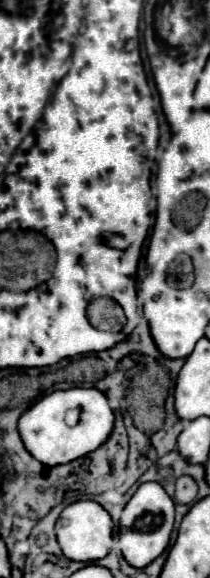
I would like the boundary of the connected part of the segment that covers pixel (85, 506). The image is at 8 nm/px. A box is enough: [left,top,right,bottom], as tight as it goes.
[57,500,113,562]

